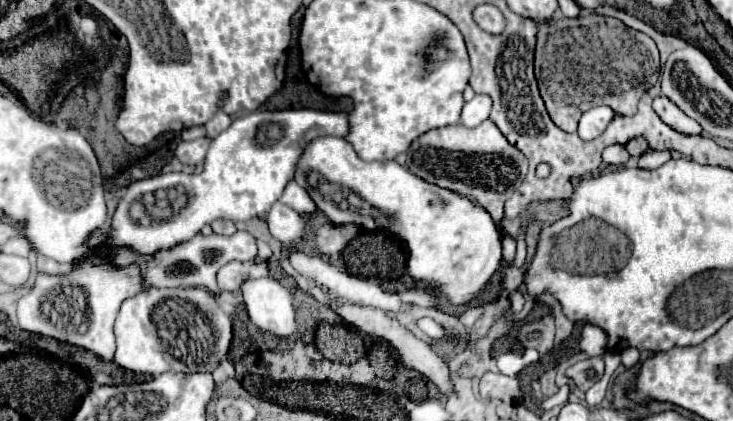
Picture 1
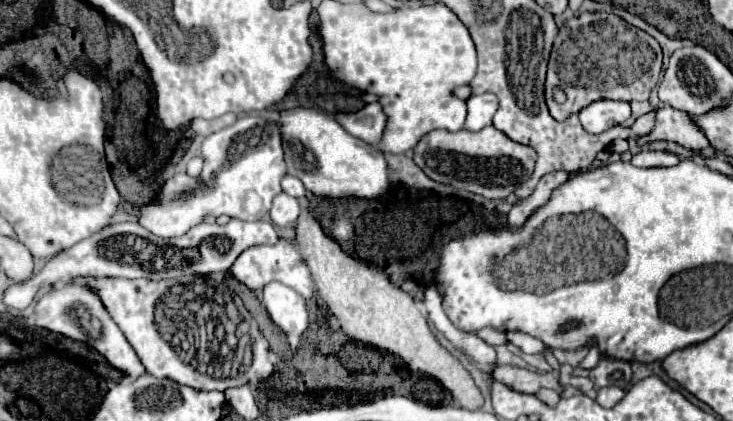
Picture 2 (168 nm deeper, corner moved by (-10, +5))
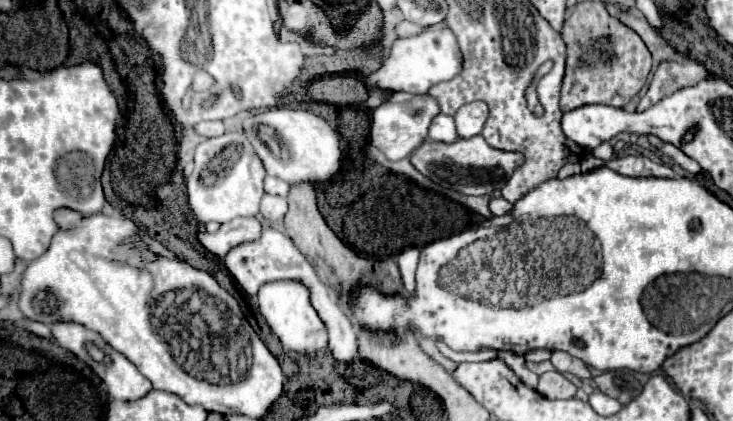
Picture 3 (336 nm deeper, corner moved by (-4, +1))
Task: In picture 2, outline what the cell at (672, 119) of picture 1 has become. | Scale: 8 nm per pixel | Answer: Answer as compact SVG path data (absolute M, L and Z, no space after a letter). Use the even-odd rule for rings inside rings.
M662 106L656 114L656 128L648 136L638 138L638 146L656 142L656 140L670 140L680 144L688 150L704 150L708 148L708 138L696 120L682 110L672 106Z

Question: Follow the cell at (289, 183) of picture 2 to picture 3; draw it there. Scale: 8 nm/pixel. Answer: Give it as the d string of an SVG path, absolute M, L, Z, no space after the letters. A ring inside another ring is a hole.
M266 176L264 178L264 190L270 192L270 194L278 194L278 196L286 196L288 194L288 184L282 182L280 178L274 178L274 176Z

